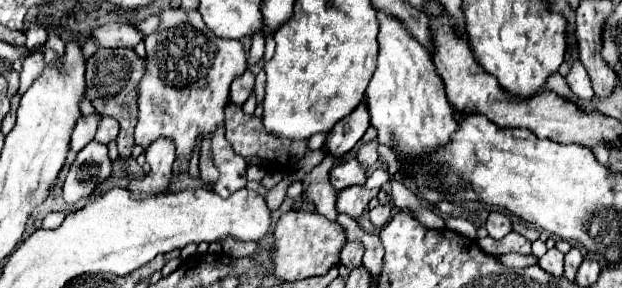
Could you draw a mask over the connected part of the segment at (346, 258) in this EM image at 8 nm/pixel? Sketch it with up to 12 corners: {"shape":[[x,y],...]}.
{"shape":[[348,241],[340,263],[352,269],[362,263],[364,245]]}

